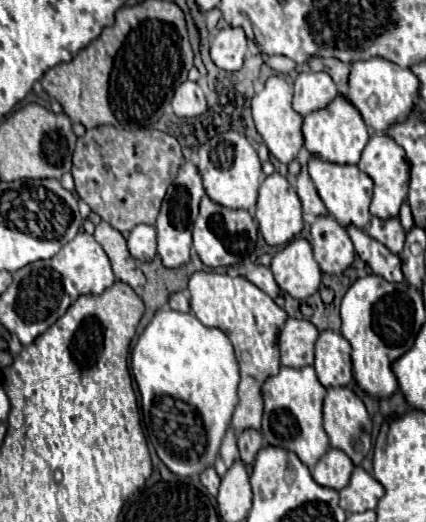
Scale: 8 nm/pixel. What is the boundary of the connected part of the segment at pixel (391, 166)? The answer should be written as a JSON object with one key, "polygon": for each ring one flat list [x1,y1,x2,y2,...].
{"polygon":[[372,134,364,152,362,152,358,168,374,180,374,194,372,194,370,212,378,218,398,216,398,210,408,194,408,180,410,180,410,166,404,158,404,150,388,134]]}

